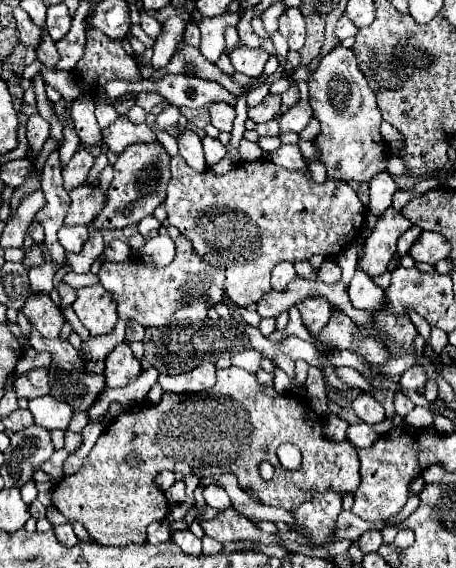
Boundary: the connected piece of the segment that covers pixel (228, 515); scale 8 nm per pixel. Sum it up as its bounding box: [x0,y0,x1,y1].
[201,507,279,545]

